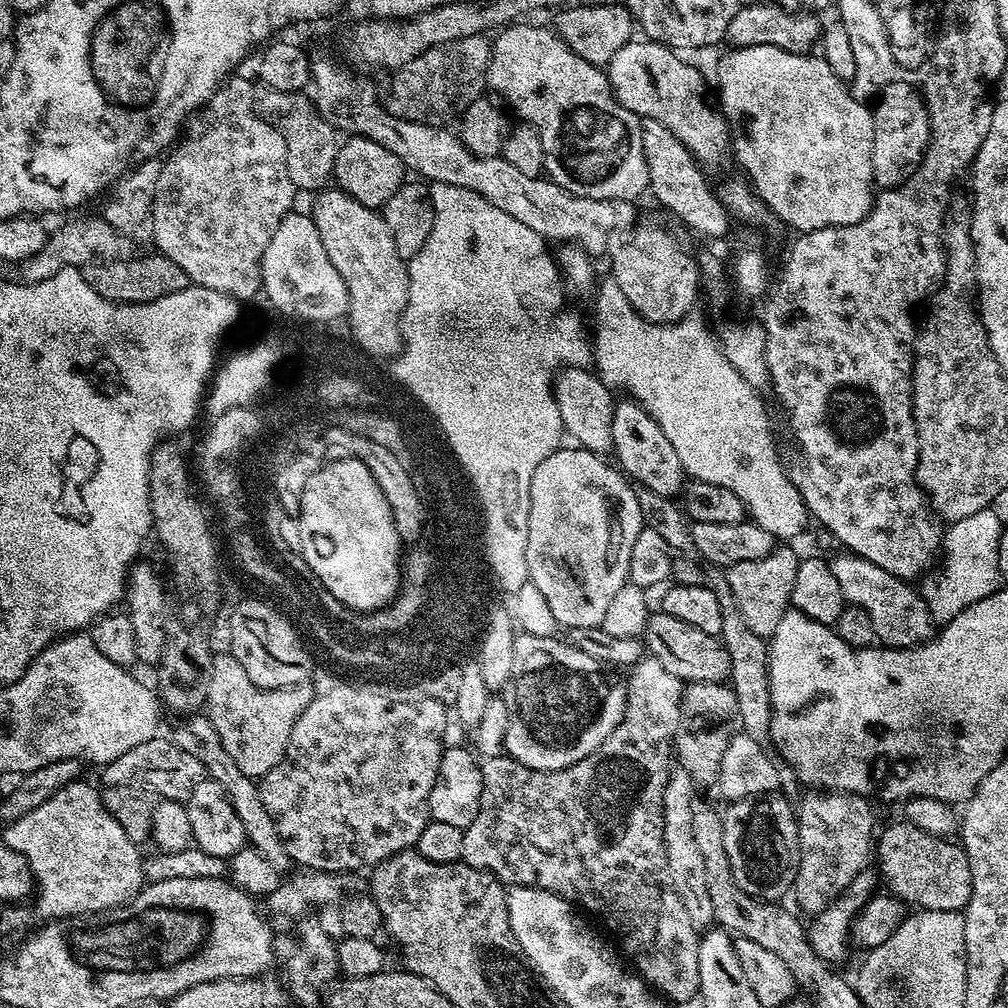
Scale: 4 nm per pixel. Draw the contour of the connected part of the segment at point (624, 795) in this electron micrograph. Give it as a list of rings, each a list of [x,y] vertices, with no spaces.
[[[645,654],[637,664],[631,665],[629,676],[626,676],[628,689],[628,701],[624,707],[622,722],[618,722],[616,729],[586,758],[579,760],[577,764],[566,766],[562,770],[553,772],[539,772],[533,768],[521,768],[517,760],[507,754],[489,756],[480,765],[482,770],[482,802],[478,806],[478,818],[470,822],[470,826],[464,829],[462,838],[462,860],[471,868],[481,868],[484,872],[492,872],[500,877],[501,881],[508,886],[521,888],[541,888],[547,892],[556,892],[573,905],[579,906],[585,913],[593,912],[600,916],[600,920],[620,939],[618,948],[625,957],[632,959],[631,967],[635,969],[641,980],[649,988],[655,990],[663,999],[679,1006],[687,999],[694,998],[700,990],[698,978],[698,946],[700,945],[701,933],[690,922],[690,914],[686,914],[686,906],[678,898],[678,894],[672,885],[670,870],[666,862],[666,850],[664,849],[664,803],[662,794],[668,781],[669,765],[664,765],[664,759],[670,756],[670,745],[676,734],[676,721],[680,719],[680,699],[686,687],[685,681],[674,678],[658,658]]]

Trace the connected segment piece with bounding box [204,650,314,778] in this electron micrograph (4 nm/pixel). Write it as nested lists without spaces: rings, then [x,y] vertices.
[[[217,651],[212,658],[210,670],[206,673],[206,715],[218,730],[218,738],[222,738],[222,746],[226,746],[226,754],[234,758],[234,763],[242,774],[253,778],[265,776],[286,754],[286,746],[290,742],[290,730],[294,730],[294,722],[306,710],[312,701],[313,689],[308,686],[295,688],[259,688],[250,682],[246,670],[242,670],[242,662],[232,657],[231,651]]]

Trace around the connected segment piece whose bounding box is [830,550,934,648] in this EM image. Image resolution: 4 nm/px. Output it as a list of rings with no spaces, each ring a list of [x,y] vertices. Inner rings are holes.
[[[841,551],[841,556],[831,557],[834,578],[838,578],[838,586],[842,586],[842,594],[848,604],[856,604],[870,614],[870,622],[874,622],[874,634],[881,645],[889,648],[909,647],[908,632],[924,632],[933,627],[934,621],[928,612],[923,595],[912,589],[907,580],[899,580],[894,574],[882,570],[882,566],[874,566],[861,556],[853,556],[851,552]]]

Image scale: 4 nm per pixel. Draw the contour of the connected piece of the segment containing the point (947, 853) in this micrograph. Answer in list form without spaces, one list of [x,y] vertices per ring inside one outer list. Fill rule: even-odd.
[[[903,823],[890,825],[874,844],[874,860],[880,863],[878,872],[883,883],[888,883],[887,891],[908,906],[917,904],[914,906],[920,910],[963,913],[972,893],[970,862],[963,847],[951,839],[926,834],[917,824]]]

